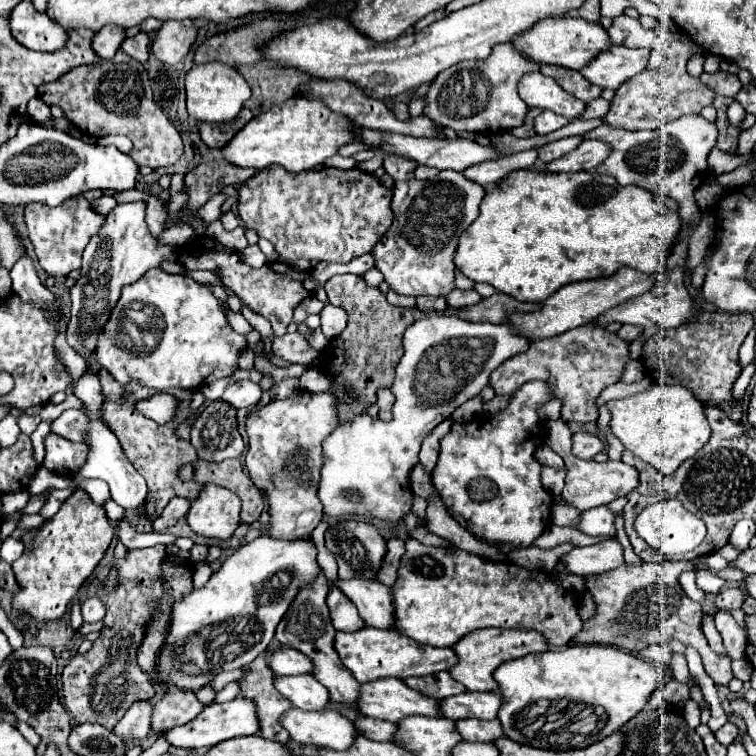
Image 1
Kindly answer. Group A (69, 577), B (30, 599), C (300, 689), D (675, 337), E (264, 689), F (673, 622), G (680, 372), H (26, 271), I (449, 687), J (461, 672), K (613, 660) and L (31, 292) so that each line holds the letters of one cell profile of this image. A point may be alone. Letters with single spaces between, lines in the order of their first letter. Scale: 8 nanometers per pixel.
A B
C
D G
E
F
H L
I
J
K

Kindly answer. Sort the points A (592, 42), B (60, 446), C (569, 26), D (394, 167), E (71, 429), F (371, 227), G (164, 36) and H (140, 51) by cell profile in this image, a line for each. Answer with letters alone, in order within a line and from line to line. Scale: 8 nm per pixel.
A C
B
D
E
F
G
H

